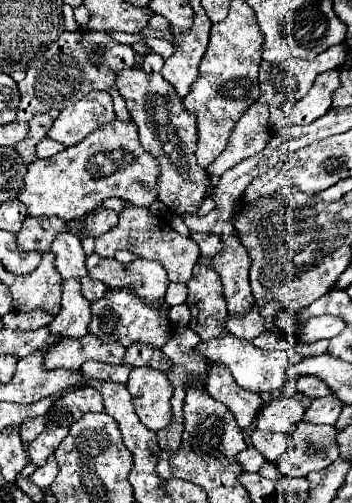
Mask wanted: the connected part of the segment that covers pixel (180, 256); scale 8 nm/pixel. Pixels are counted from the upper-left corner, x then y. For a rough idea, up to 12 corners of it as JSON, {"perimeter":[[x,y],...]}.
{"perimeter":[[125,205],[95,239],[99,257],[129,249],[187,283],[201,253],[149,209]]}

